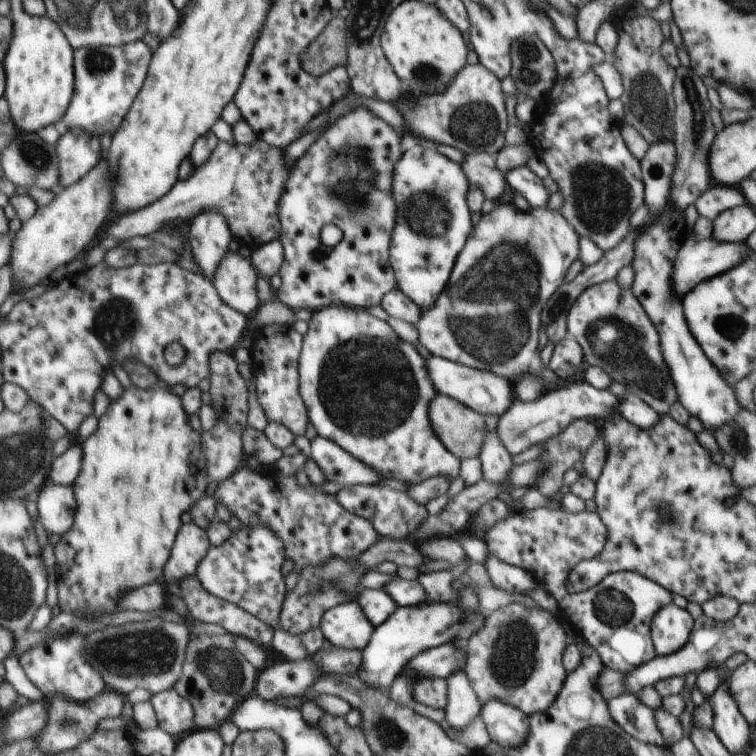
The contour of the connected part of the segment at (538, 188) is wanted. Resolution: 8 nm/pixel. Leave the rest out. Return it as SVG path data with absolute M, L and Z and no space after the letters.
M528 165L509 170L505 179L510 188L524 196L532 207L547 208L550 194L543 180Z

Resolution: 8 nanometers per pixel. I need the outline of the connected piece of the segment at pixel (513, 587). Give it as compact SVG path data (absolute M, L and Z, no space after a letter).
M490 552L486 568L488 576L499 589L525 594L530 593L538 586L530 572L506 564Z

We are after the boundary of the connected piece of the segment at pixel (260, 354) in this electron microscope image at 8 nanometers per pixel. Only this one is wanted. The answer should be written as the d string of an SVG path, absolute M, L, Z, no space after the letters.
M266 325L254 332L249 348L255 375L257 400L268 421L283 424L294 436L302 436L308 426L307 408L299 391L299 356L303 336L292 325Z

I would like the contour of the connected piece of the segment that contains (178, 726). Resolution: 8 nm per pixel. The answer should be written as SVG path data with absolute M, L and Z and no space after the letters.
M172 688L151 696L150 702L154 707L159 727L172 736L179 732L190 732L195 726L195 710L188 699L180 696L180 693Z

